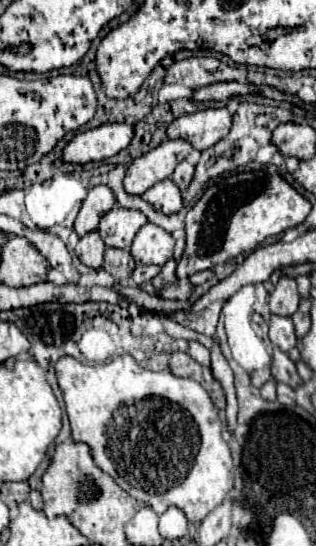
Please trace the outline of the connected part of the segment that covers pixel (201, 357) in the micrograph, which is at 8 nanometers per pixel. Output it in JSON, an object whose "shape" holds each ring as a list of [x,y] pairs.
{"shape":[[[189,342],[189,352],[187,352],[193,360],[197,360],[201,366],[209,366],[209,350],[203,346],[203,344],[199,344],[199,342]]]}

